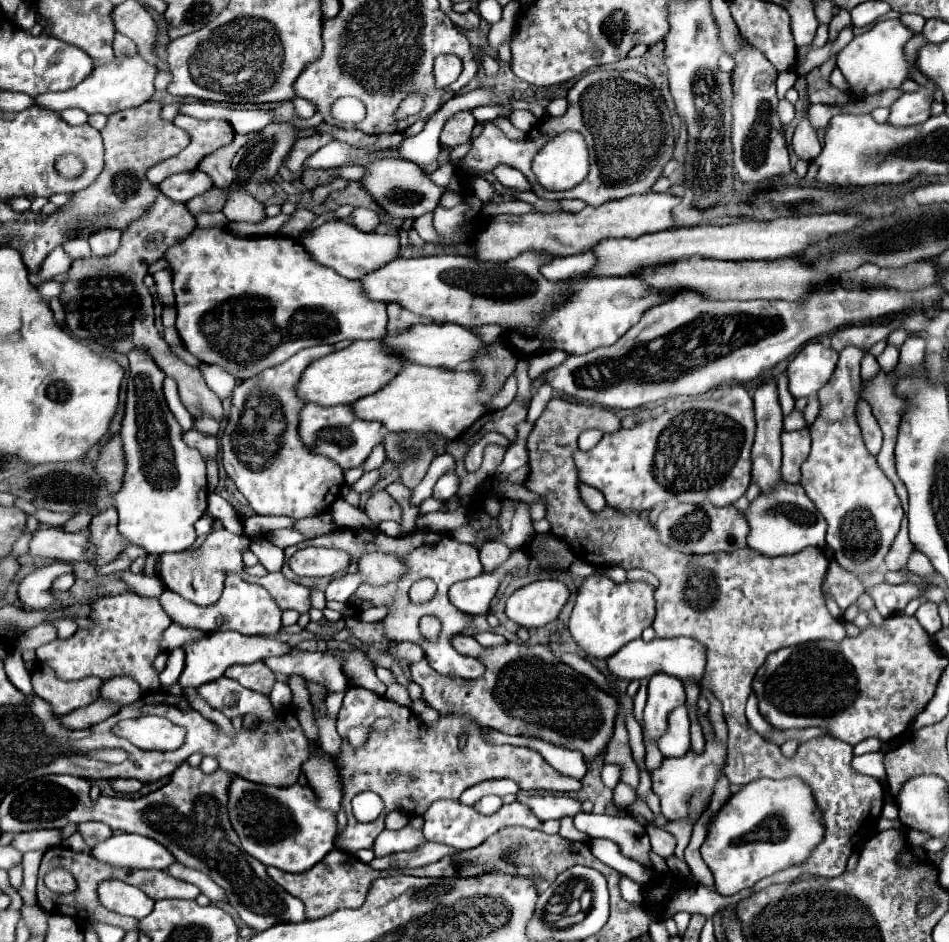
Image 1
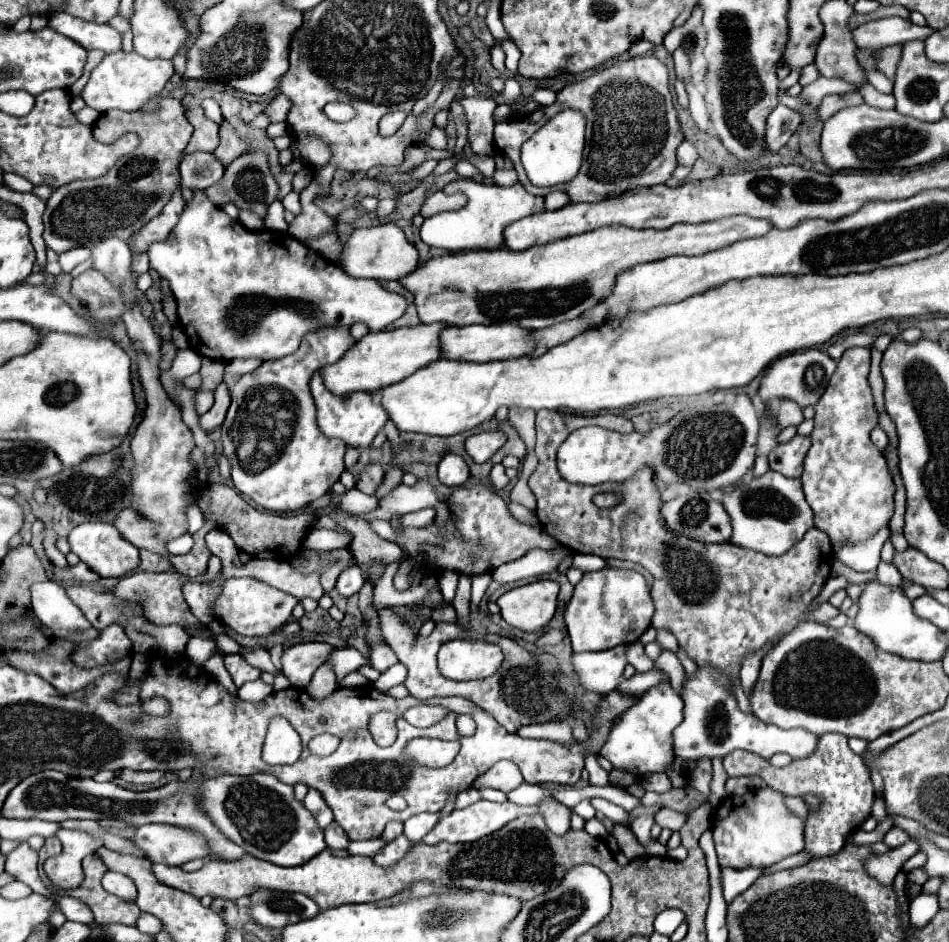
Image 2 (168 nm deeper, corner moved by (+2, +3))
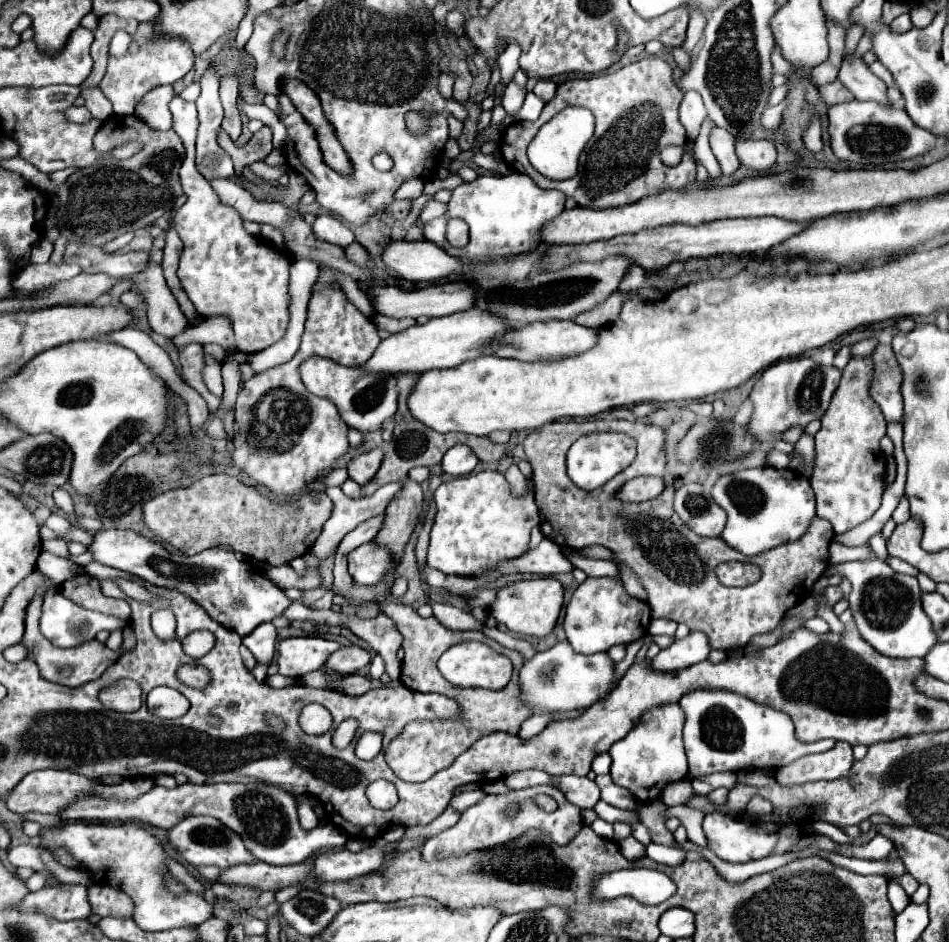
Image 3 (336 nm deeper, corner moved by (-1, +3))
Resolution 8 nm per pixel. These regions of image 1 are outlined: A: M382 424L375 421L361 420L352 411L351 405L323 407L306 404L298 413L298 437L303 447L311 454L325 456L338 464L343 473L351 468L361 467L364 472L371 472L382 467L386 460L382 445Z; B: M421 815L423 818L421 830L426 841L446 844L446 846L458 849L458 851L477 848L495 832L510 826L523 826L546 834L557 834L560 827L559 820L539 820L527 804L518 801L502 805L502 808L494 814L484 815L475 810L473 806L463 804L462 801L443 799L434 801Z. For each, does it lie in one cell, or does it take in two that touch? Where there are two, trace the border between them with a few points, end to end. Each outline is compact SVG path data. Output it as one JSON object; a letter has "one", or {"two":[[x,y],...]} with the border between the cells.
{"A":{"two":[[381,443],[378,443],[369,452],[361,466]]},"B":"one"}

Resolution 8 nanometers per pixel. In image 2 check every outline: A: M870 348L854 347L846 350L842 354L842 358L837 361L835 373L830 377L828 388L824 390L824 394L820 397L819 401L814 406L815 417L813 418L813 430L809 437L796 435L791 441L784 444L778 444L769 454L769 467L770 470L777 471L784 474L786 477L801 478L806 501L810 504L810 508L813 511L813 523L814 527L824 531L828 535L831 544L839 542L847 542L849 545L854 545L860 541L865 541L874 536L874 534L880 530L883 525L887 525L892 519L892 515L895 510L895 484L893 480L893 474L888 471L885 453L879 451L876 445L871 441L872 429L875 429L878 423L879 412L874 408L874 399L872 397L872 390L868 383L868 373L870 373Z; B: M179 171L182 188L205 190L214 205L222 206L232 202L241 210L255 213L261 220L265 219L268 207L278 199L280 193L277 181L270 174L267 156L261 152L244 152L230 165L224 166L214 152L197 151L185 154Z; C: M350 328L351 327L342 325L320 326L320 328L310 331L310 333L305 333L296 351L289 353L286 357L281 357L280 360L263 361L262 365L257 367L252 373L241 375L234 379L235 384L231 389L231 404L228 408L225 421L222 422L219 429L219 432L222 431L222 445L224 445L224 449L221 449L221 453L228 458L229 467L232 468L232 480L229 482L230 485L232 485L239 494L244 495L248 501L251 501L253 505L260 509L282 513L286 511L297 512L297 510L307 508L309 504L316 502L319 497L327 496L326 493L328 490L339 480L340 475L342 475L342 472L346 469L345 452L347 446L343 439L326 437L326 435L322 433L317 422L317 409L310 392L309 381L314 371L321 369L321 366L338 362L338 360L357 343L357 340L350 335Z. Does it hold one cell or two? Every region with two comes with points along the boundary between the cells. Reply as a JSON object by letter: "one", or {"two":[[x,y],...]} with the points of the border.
{"A":{"two":[[809,437],[810,446],[803,459],[801,477]]},"B":{"two":[[226,166],[223,175],[204,189]]},"C":"one"}

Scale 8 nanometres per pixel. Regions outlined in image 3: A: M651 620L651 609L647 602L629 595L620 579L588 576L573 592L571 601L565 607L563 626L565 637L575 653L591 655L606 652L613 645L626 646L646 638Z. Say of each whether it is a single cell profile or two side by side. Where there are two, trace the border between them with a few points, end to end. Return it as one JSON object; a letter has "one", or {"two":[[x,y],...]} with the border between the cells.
{"A":"one"}

